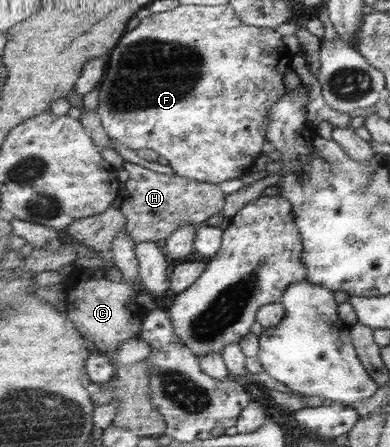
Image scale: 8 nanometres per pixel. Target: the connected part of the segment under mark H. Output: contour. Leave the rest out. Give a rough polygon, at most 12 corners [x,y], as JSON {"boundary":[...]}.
{"boundary":[[124,161],[135,242],[164,243],[223,213],[218,184]]}

